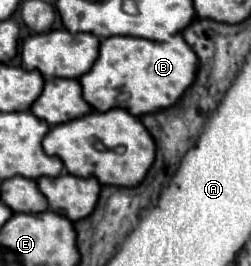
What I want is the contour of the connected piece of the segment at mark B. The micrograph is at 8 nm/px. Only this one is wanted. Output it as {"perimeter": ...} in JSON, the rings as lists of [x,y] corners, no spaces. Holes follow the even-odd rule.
{"perimeter":[[[174,34],[168,40],[156,42],[134,36],[110,36],[100,44],[100,56],[80,78],[84,100],[98,112],[108,112],[114,106],[126,108],[132,116],[150,114],[168,108],[178,102],[182,92],[194,82],[198,70],[198,56],[184,42],[182,34]],[[120,92],[128,94],[124,104],[116,102]]]}

